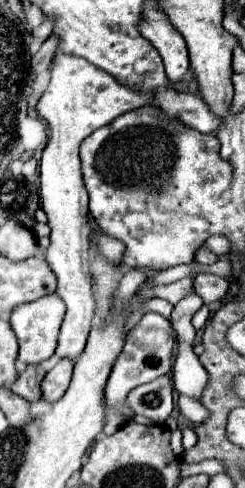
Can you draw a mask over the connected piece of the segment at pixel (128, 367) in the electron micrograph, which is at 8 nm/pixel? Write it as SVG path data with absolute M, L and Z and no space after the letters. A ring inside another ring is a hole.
M146 312L142 316L142 320L138 322L138 326L128 334L126 344L124 344L122 352L118 354L118 358L114 362L112 374L110 374L108 384L106 384L106 400L108 400L108 404L118 408L125 419L131 419L135 414L124 404L124 396L132 388L136 388L140 384L146 384L150 380L156 380L160 376L170 374L170 368L172 368L172 360L170 358L172 358L174 340L176 338L174 338L170 322L164 316L156 314L156 312Z

